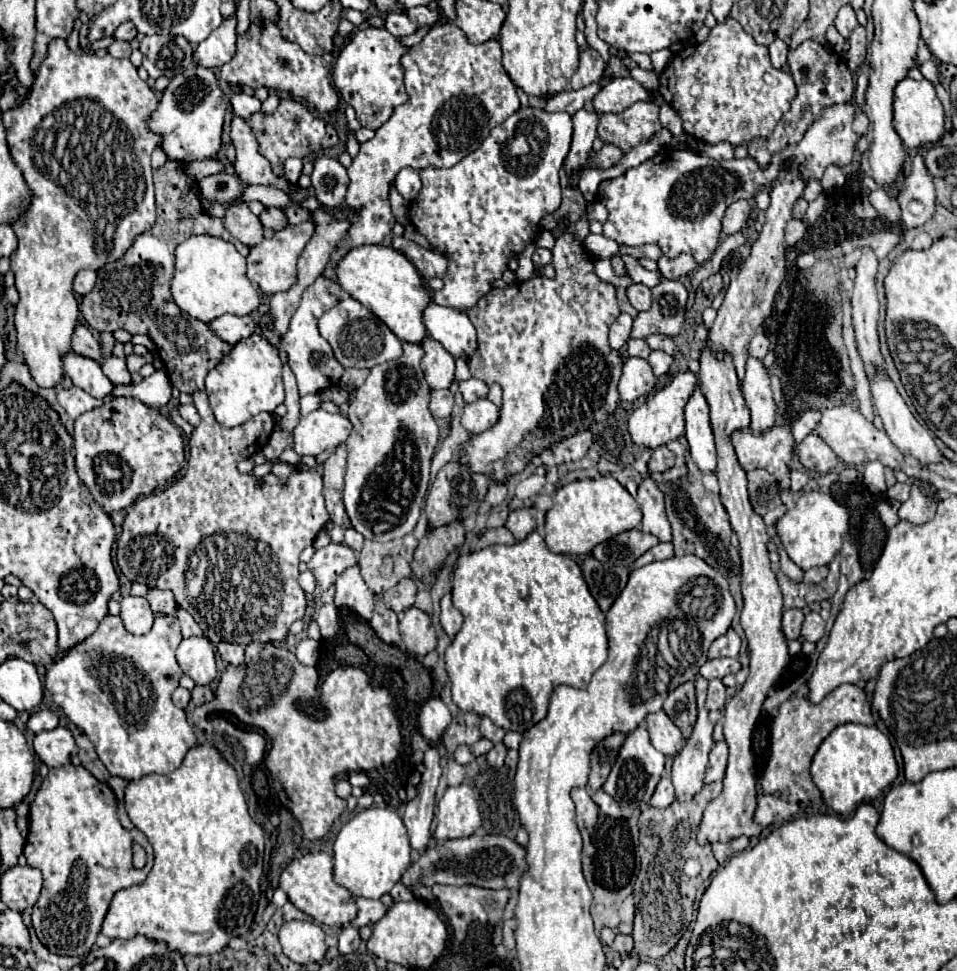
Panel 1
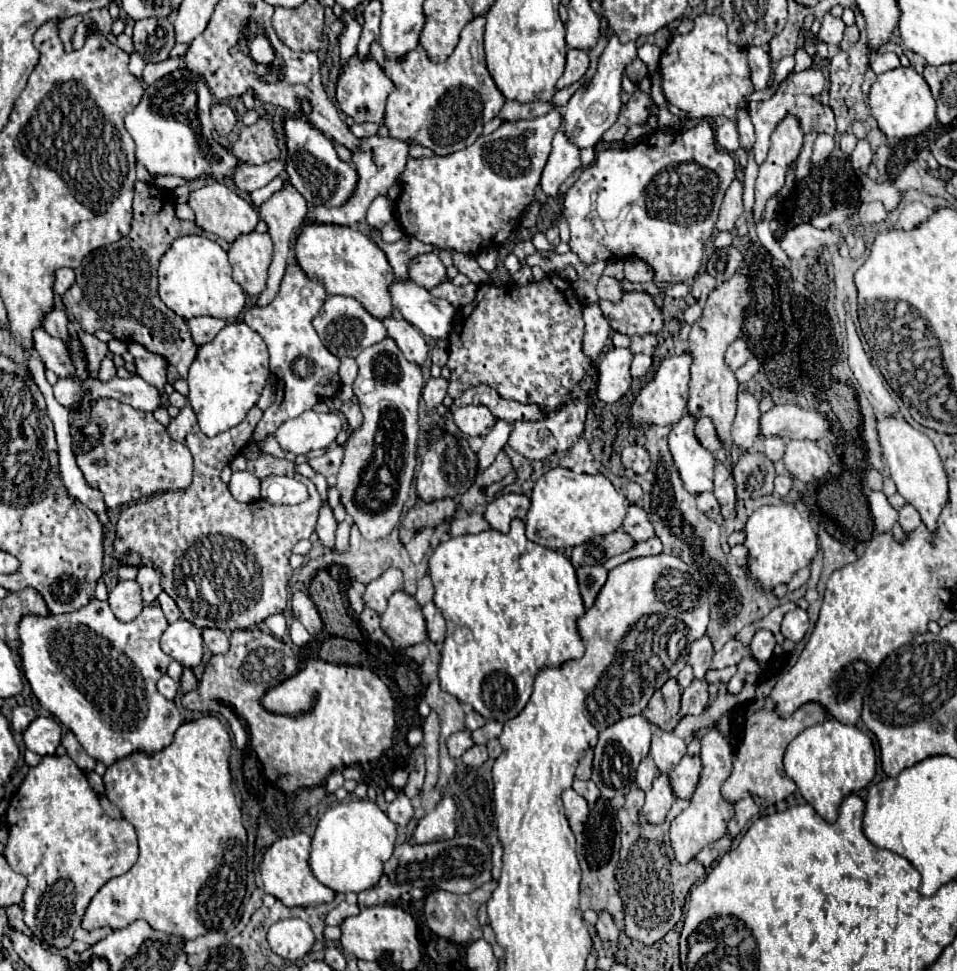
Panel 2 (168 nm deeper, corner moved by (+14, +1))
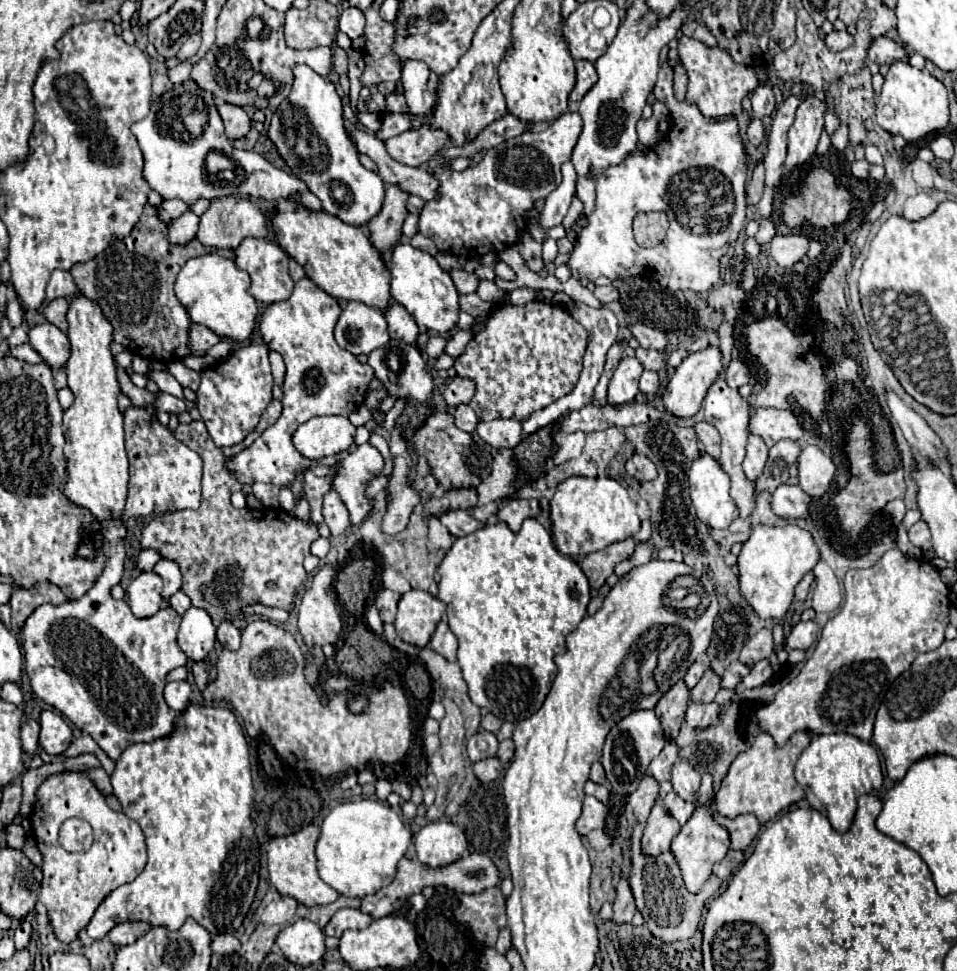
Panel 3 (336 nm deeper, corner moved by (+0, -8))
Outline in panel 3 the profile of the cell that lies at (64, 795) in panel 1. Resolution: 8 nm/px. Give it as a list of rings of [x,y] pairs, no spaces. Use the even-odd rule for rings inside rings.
[[[85,772],[51,774],[39,786],[37,802],[29,818],[33,824],[33,836],[43,854],[43,882],[39,900],[49,912],[55,936],[61,942],[71,942],[79,936],[79,930],[89,924],[103,898],[117,886],[135,880],[145,868],[145,836],[135,820],[107,806],[105,796],[93,786]],[[67,818],[81,818],[91,824],[95,840],[89,850],[73,854],[59,846],[57,834]]]

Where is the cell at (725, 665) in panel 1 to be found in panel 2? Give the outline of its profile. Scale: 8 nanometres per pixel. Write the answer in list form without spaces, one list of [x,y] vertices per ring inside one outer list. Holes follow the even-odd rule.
[[[735,639],[727,641],[725,647],[713,655],[711,669],[723,669],[723,667],[729,667],[729,665],[737,665],[737,663],[741,661],[741,657],[747,653],[745,649],[747,649],[747,647],[743,647],[743,645],[741,645],[739,641],[735,641]]]

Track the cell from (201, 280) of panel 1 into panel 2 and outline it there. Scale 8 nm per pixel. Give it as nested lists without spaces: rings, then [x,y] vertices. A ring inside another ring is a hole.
[[[187,235],[173,241],[171,249],[159,263],[159,297],[183,319],[211,315],[219,319],[235,319],[245,307],[243,289],[231,279],[227,253],[217,241],[203,235]]]

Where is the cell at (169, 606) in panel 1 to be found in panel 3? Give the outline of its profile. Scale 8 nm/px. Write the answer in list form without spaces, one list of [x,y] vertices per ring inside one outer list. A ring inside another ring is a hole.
[[[161,558],[153,570],[163,578],[163,598],[169,598],[181,588],[181,572],[179,572],[177,562]]]

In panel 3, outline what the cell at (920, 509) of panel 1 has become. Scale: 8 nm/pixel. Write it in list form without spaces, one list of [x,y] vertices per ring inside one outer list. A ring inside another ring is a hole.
[[[919,520],[917,524],[913,524],[909,528],[909,540],[911,540],[913,546],[929,552],[931,550],[931,532],[929,532],[929,526],[923,520]]]

